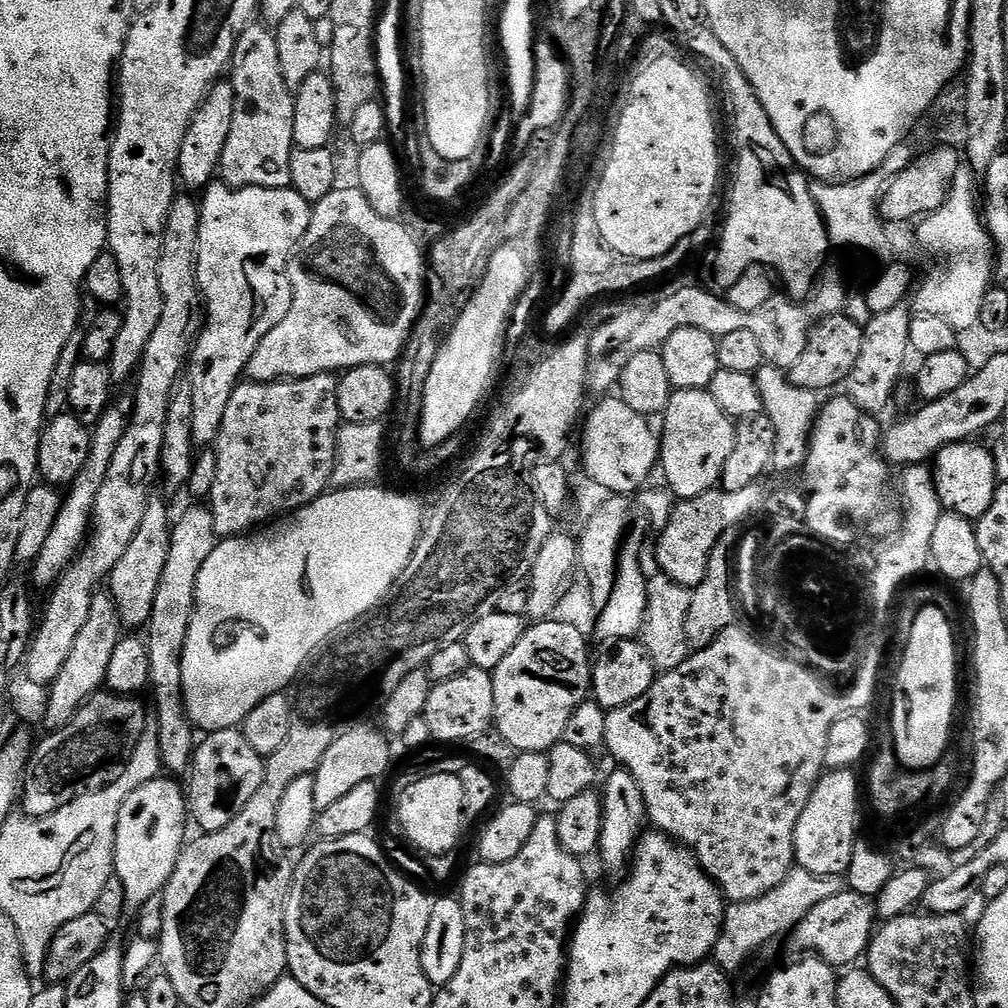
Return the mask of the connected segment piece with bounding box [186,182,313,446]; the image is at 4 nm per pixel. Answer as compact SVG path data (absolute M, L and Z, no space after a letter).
M213 182L203 189L202 196L204 200L199 201L200 205L200 229L198 230L198 246L196 247L196 277L200 283L200 295L202 303L206 309L206 319L199 338L196 339L196 346L192 350L192 355L186 361L186 378L194 390L194 422L192 423L192 443L196 446L215 445L222 418L226 418L226 406L230 403L230 394L234 394L236 385L241 383L242 377L248 371L248 363L254 354L254 350L286 318L290 310L292 301L292 284L288 280L288 262L292 259L294 253L300 247L300 239L306 234L310 226L313 205L302 198L302 194L295 192L293 188L232 188L229 184L223 182Z

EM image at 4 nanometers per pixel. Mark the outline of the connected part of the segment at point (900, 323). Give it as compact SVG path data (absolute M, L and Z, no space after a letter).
M901 306L894 310L886 310L886 314L878 314L863 325L864 337L862 350L858 353L858 362L854 362L854 370L850 370L846 381L846 394L864 412L880 414L880 411L892 400L896 392L896 383L904 372L904 363L910 357L910 322L913 313Z

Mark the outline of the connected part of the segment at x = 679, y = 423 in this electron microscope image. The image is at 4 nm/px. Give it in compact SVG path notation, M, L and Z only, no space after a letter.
M682 388L673 391L662 413L664 433L659 433L659 467L664 468L664 476L672 487L671 495L680 500L698 498L698 494L713 491L720 483L722 466L734 450L736 426L731 416L727 416L714 402L714 398L702 388Z

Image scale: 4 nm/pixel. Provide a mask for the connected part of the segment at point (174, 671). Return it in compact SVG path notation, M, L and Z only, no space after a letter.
M204 506L204 508L188 508L179 517L175 517L172 526L172 537L170 538L170 554L166 554L166 570L162 570L162 582L158 582L158 594L154 594L154 610L152 611L152 617L149 618L146 625L146 639L148 642L148 653L150 654L150 678L148 683L150 685L150 693L156 699L156 716L154 712L154 722L158 726L158 746L160 747L160 753L162 754L162 765L165 769L168 768L172 772L181 772L181 774L187 773L192 767L192 754L196 750L198 743L197 733L194 731L194 725L191 720L188 719L188 710L184 707L184 687L182 686L182 654L184 653L184 647L186 646L186 634L190 634L190 622L192 621L192 615L196 609L196 583L198 582L198 574L202 570L202 566L206 562L206 558L210 558L210 554L216 548L218 543L218 537L214 530L214 518L212 517L211 507Z

